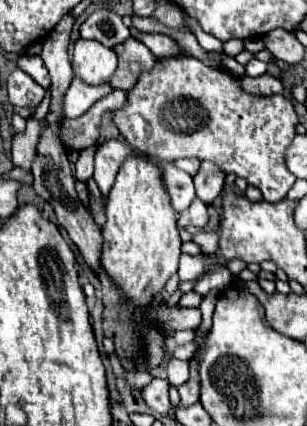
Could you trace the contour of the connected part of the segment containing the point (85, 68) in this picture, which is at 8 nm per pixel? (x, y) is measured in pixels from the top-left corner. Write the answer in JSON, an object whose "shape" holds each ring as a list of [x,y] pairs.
{"shape":[[[77,40],[73,52],[73,74],[89,86],[109,82],[117,70],[117,54],[97,40]]]}

